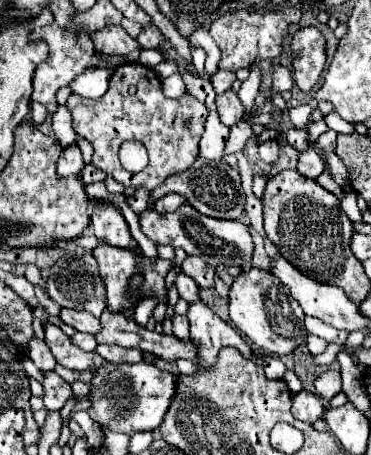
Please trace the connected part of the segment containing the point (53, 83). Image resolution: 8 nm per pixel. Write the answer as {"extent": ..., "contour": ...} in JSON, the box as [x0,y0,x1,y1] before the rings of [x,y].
{"extent":[31,24,99,114],"contour":[[[57,24],[53,26],[47,26],[47,28],[39,28],[33,32],[31,38],[43,38],[47,44],[49,44],[49,58],[37,66],[35,70],[35,76],[33,76],[33,96],[31,100],[37,100],[41,102],[49,114],[55,114],[57,110],[57,100],[55,100],[55,92],[61,88],[61,86],[67,86],[77,74],[81,74],[85,68],[91,68],[91,66],[99,66],[99,60],[93,56],[95,50],[93,50],[93,42],[87,34],[69,34],[67,30],[61,30]]]}

